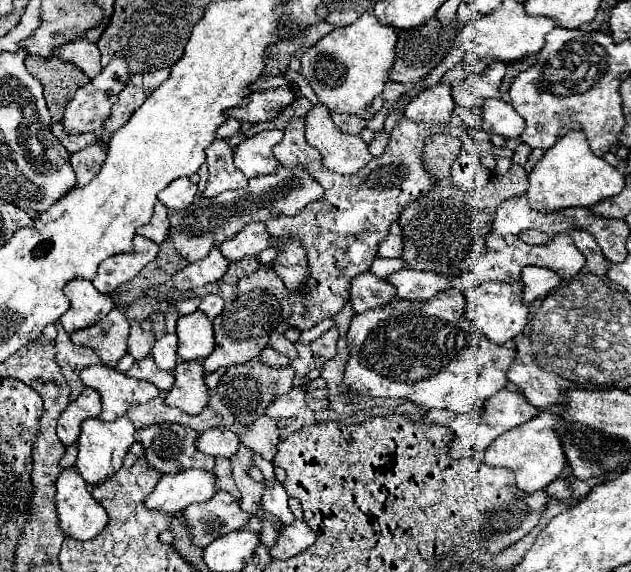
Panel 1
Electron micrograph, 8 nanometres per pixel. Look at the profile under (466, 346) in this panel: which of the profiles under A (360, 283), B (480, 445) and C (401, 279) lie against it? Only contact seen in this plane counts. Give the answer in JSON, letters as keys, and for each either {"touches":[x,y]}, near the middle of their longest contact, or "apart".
{"A":{"touches":[376,306]},"B":{"touches":[469,412]},"C":{"touches":[425,299]}}

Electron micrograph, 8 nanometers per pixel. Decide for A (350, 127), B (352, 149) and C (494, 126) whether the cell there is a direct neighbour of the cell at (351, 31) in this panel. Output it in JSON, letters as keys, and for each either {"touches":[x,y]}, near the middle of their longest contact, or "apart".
{"A":{"touches":[346,113]},"B":{"touches":[325,105]},"C":"apart"}

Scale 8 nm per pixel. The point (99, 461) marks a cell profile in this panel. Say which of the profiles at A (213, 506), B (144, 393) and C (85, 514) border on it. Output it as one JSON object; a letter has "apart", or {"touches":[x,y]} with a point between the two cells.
{"A":"apart","B":{"touches":[110,420]},"C":{"touches":[81,476]}}

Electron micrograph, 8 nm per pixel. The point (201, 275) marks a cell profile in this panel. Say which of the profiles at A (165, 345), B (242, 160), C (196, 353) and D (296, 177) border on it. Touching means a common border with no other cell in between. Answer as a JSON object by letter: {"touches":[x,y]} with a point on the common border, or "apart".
{"A":"apart","B":"apart","C":"apart","D":{"touches":[203,257]}}

